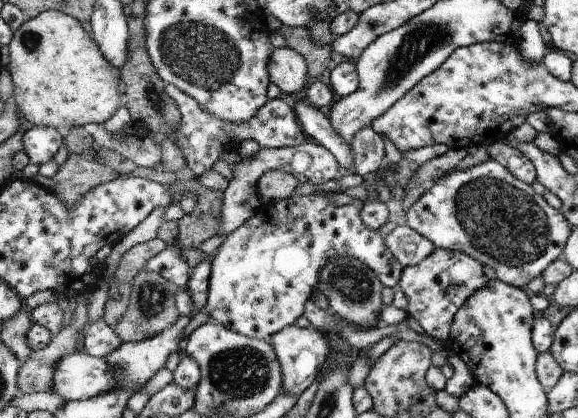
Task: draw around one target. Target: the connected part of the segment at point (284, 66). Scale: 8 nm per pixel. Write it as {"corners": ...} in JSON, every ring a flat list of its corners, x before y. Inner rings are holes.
{"corners":[[278,47,272,51,268,61,270,81,280,87,283,96,292,98,304,89,308,81,308,63,300,53,291,47]]}

